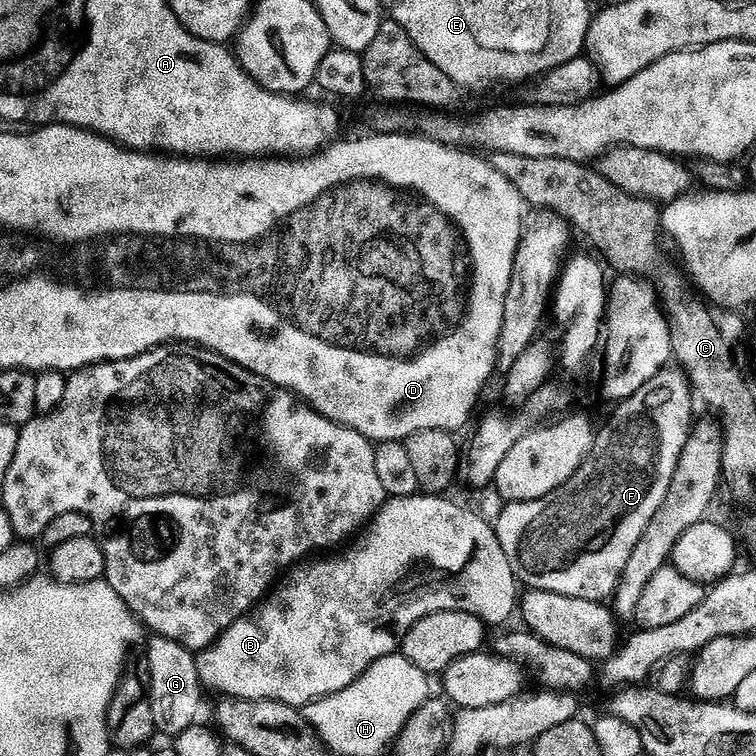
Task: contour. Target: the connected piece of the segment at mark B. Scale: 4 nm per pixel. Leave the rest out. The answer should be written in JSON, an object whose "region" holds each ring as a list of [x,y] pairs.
{"region":[[[417,494],[415,496],[398,496],[389,499],[384,507],[379,509],[376,515],[372,517],[367,527],[359,533],[358,539],[355,541],[357,544],[353,548],[345,547],[340,550],[345,550],[345,552],[337,551],[335,554],[325,555],[328,556],[325,560],[309,559],[307,562],[295,565],[283,577],[279,587],[263,603],[253,608],[247,616],[244,616],[238,622],[234,622],[234,626],[227,628],[216,639],[215,644],[211,644],[199,653],[196,665],[198,666],[200,681],[204,683],[205,689],[217,688],[221,692],[219,695],[224,698],[273,700],[274,702],[289,704],[292,708],[303,709],[309,704],[316,703],[323,696],[329,696],[338,690],[346,690],[346,686],[354,683],[374,662],[393,655],[401,647],[404,637],[408,635],[414,625],[422,622],[422,618],[426,618],[430,614],[473,612],[490,626],[492,624],[502,624],[510,619],[512,615],[516,616],[518,612],[518,594],[516,596],[516,572],[512,569],[513,557],[502,546],[493,521],[491,519],[489,521],[483,520],[478,513],[471,512],[468,508],[459,508],[458,505],[451,504],[450,501],[444,499],[448,498],[440,494]]]}

